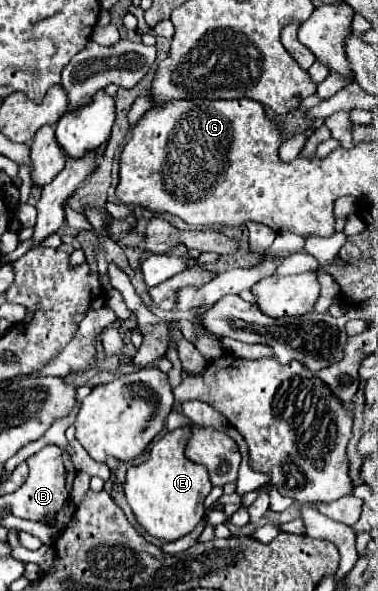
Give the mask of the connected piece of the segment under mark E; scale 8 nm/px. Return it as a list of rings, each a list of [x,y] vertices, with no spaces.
[[[190,426],[166,432],[152,446],[148,458],[142,464],[130,466],[126,472],[126,500],[132,506],[138,522],[156,538],[178,540],[190,534],[204,516],[204,498],[212,490],[208,470],[186,458],[184,448],[190,438]]]

